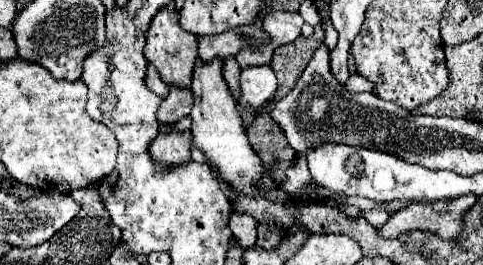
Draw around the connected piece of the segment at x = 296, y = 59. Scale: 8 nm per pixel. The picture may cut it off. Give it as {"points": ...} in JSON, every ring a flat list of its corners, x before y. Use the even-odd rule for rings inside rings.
{"points":[[316,25,312,37,300,35,296,41,282,45,274,51,270,67,274,69,274,73,278,77,278,89,272,95,272,101,282,99,296,85,300,73,310,63,316,47,320,47,322,41,324,41,324,29,322,29,322,25]]}

